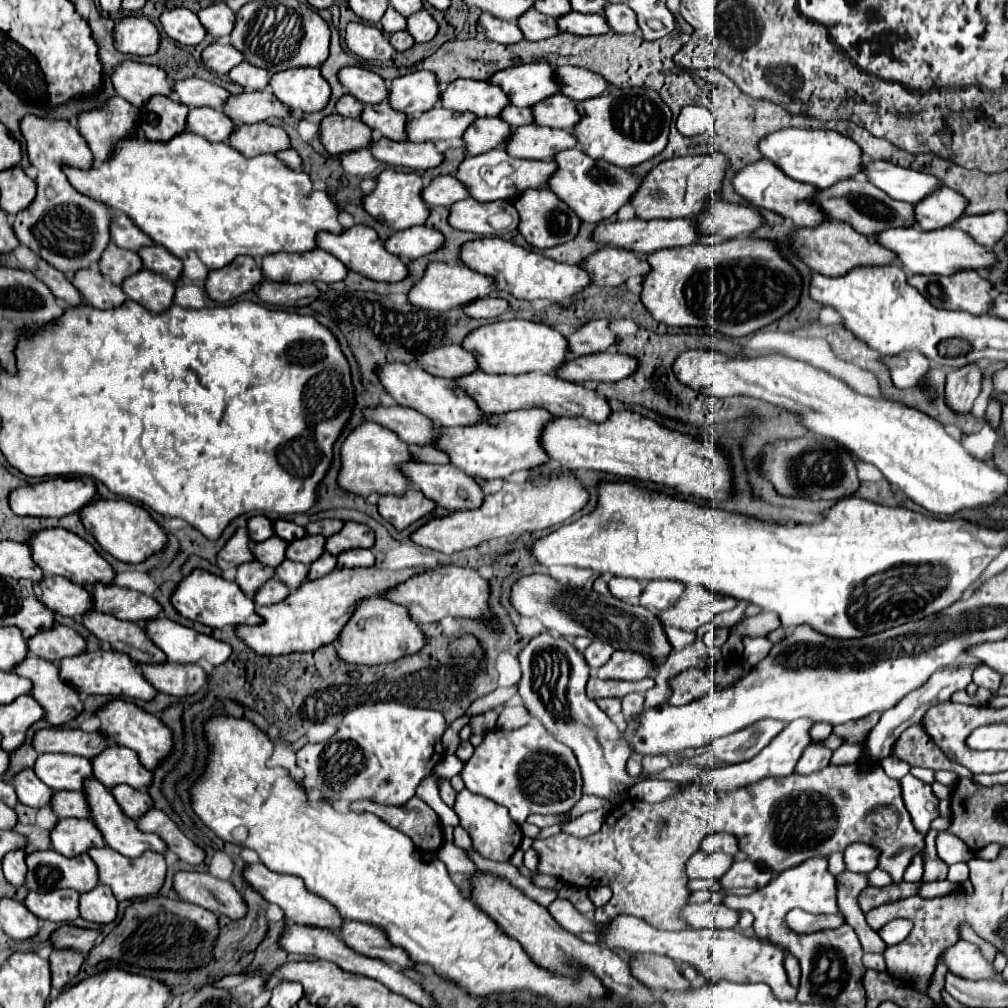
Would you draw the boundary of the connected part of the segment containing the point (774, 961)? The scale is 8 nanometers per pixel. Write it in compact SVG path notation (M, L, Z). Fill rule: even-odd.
M620 915L612 925L602 927L600 933L600 941L606 947L618 949L618 951L628 951L628 953L654 953L654 955L664 955L670 957L676 963L688 963L692 965L708 983L718 983L718 981L730 981L730 983L766 983L770 985L772 993L778 999L784 1001L794 1001L796 997L796 989L788 983L788 975L784 971L784 951L780 947L768 945L764 941L760 941L758 937L750 937L744 931L738 929L684 929L684 931L660 931L660 929L652 929L646 921L638 921L636 917L628 917L628 915Z

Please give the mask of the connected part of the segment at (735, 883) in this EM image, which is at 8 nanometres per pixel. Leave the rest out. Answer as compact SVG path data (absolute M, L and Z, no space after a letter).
M738 861L730 867L730 871L720 879L722 889L736 889L736 887L746 887L748 889L760 889L770 883L774 873L768 871L764 863L754 863L754 861Z

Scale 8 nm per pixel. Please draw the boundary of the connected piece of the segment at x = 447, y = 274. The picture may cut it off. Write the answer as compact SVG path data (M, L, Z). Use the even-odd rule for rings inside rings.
M430 263L426 269L426 275L420 283L412 287L408 293L408 301L414 305L420 305L424 309L434 309L434 311L448 311L448 309L458 309L466 307L468 303L476 299L488 297L496 289L496 283L492 277L482 275L472 271L466 265L452 265L452 263Z

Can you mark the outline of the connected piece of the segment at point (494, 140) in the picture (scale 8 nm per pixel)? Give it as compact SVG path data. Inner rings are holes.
M500 117L476 119L476 125L464 133L468 155L480 155L504 145L512 135L512 127Z

